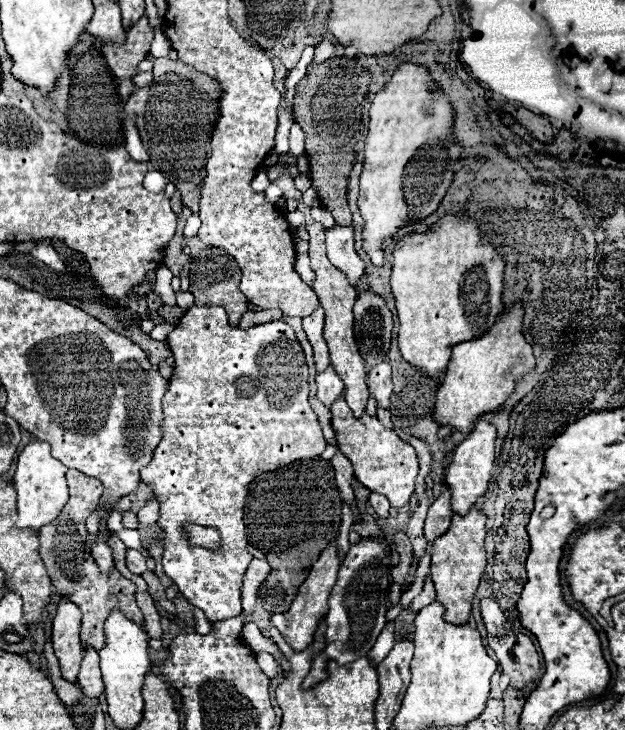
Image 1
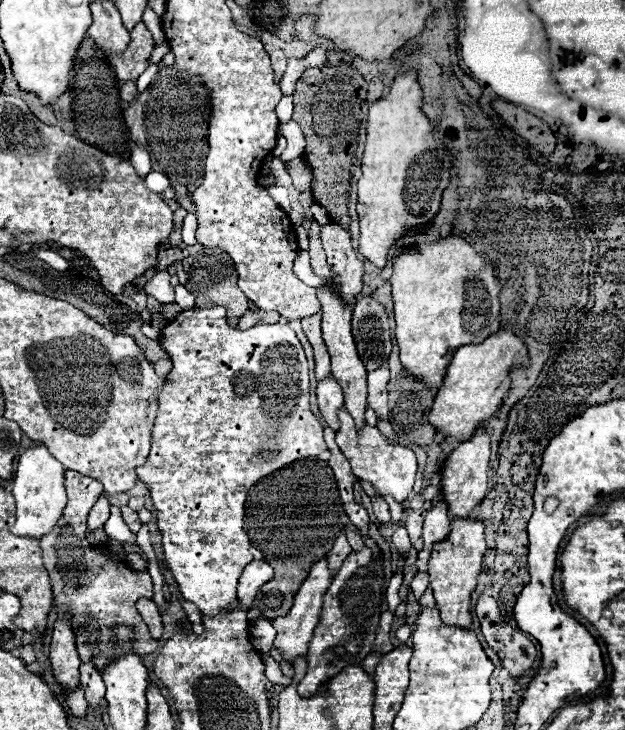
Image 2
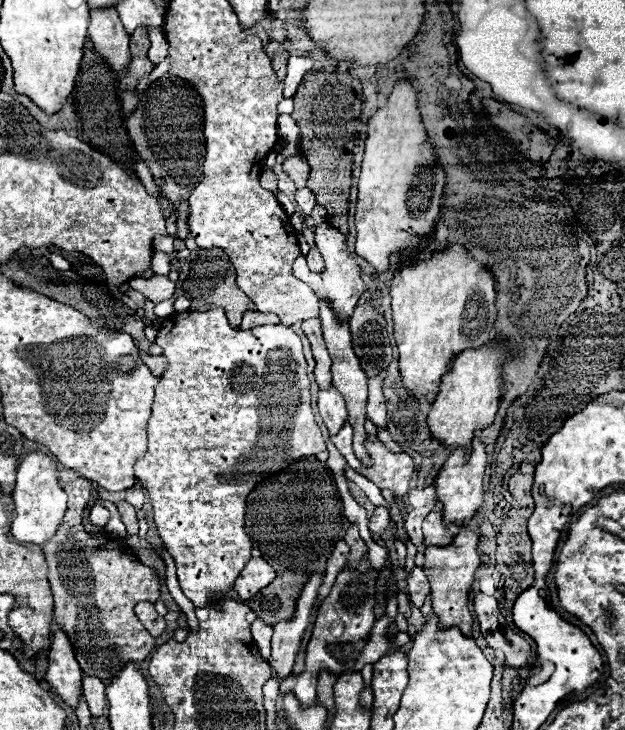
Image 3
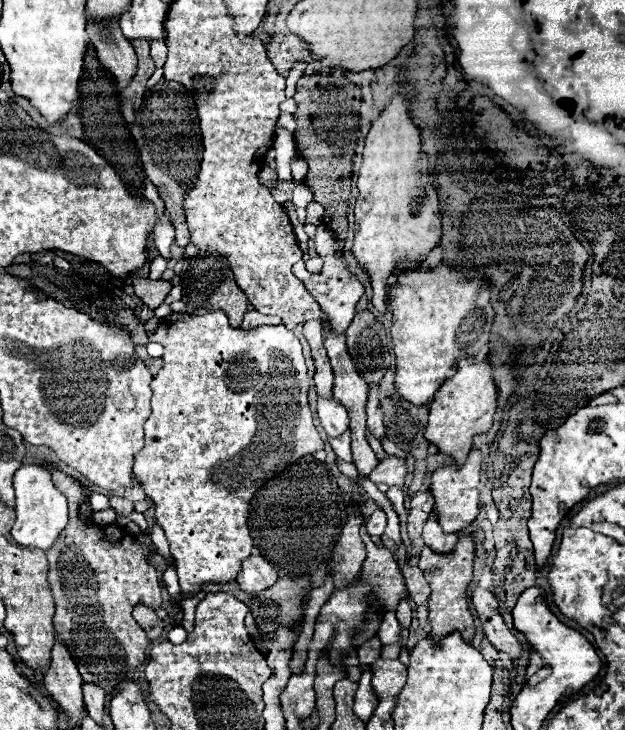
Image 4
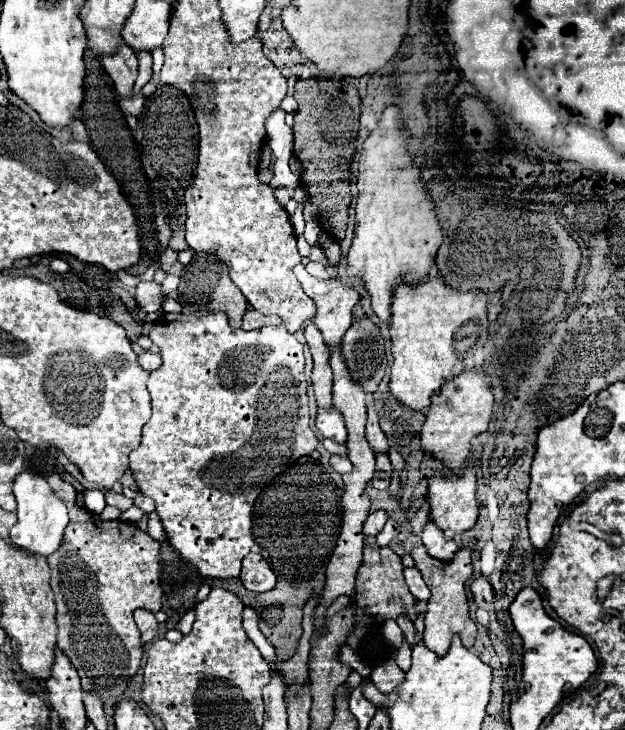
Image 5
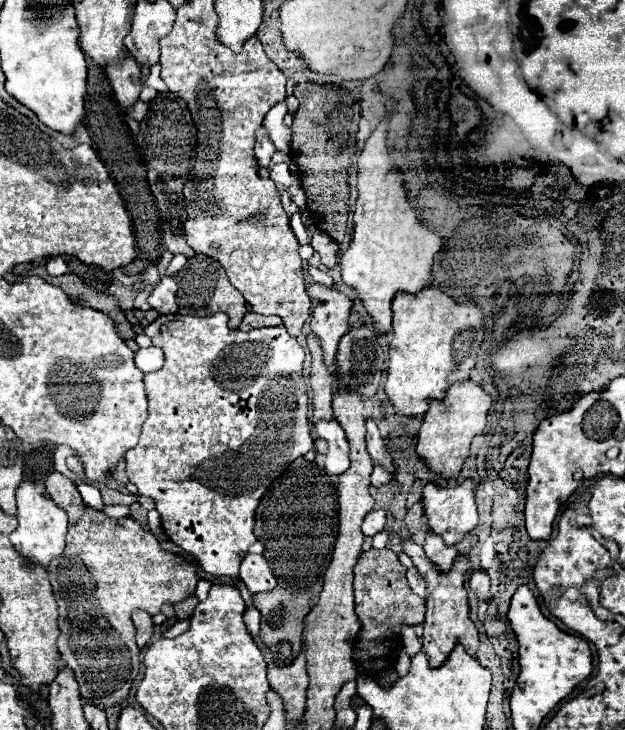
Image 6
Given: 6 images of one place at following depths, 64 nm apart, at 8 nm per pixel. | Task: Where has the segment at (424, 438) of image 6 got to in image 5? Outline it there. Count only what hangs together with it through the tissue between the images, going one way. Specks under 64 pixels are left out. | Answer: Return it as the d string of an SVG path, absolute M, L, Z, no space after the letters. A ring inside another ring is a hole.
M462 372L452 382L444 384L442 392L432 398L426 412L426 422L420 430L420 446L434 460L444 462L448 470L460 470L470 454L470 440L488 430L490 414L494 406L494 396L486 384L486 374L482 372Z

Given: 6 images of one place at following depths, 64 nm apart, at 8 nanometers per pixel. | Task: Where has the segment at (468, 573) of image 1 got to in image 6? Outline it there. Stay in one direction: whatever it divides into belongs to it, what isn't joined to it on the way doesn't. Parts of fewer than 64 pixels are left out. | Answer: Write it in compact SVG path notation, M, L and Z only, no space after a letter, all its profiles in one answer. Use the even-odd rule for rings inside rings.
M400 540L402 552L408 554L414 562L414 566L420 570L420 574L426 580L426 590L428 590L428 598L426 598L426 622L424 622L424 636L422 636L422 650L428 656L428 664L430 668L440 668L450 652L460 644L464 646L464 650L470 656L476 656L478 646L480 646L480 638L478 638L478 630L474 626L474 622L468 618L468 592L464 590L464 578L466 572L470 570L470 562L468 558L460 556L456 558L454 566L450 572L442 574L438 572L438 568L424 556L422 546L414 544L412 540Z

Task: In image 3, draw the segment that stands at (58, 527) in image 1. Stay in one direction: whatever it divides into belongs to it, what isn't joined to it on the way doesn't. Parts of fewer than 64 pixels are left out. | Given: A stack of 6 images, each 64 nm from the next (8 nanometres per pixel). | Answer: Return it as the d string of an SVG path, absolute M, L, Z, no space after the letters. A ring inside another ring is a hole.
M64 470L58 474L58 484L68 494L68 510L56 536L42 548L54 594L54 620L70 638L82 672L110 684L120 670L112 666L142 662L154 648L154 638L140 620L136 620L134 606L140 600L156 604L160 598L160 582L154 568L144 566L124 540L120 540L120 544L108 544L108 534L100 532L94 538L86 532L82 514L86 504L90 504L94 490L88 480L80 478L74 470Z

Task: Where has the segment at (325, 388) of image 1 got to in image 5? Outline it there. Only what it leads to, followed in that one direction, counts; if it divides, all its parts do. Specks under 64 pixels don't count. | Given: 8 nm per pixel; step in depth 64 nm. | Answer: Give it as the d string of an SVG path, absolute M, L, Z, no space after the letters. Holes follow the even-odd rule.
M334 408L328 412L320 412L316 416L316 428L324 438L330 438L334 442L346 442L346 428L342 414Z

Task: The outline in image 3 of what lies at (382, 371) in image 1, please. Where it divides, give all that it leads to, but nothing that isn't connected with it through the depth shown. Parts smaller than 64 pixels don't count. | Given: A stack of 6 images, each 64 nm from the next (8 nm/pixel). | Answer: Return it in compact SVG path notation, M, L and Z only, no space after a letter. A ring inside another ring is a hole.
M384 372L380 376L368 380L368 386L370 386L370 394L368 394L368 418L370 418L370 422L376 428L386 428L386 406L384 406L384 396L382 396L382 376L384 376Z

